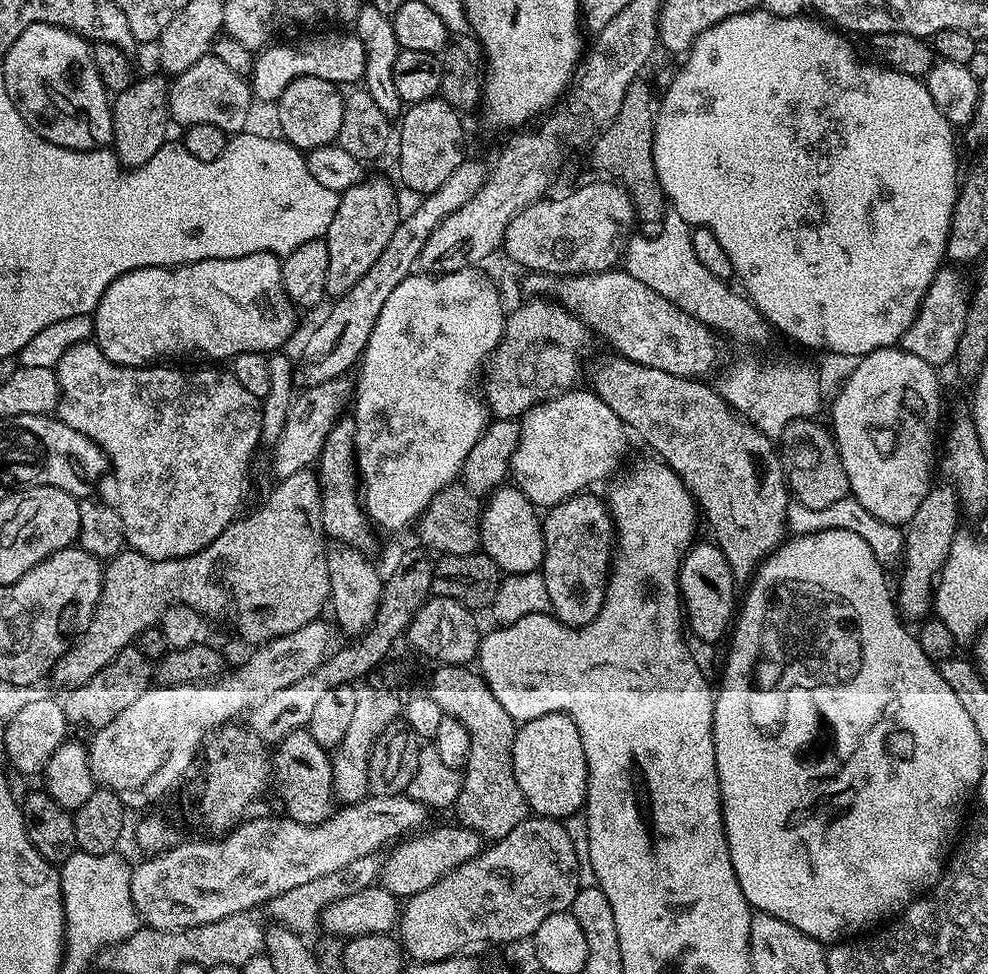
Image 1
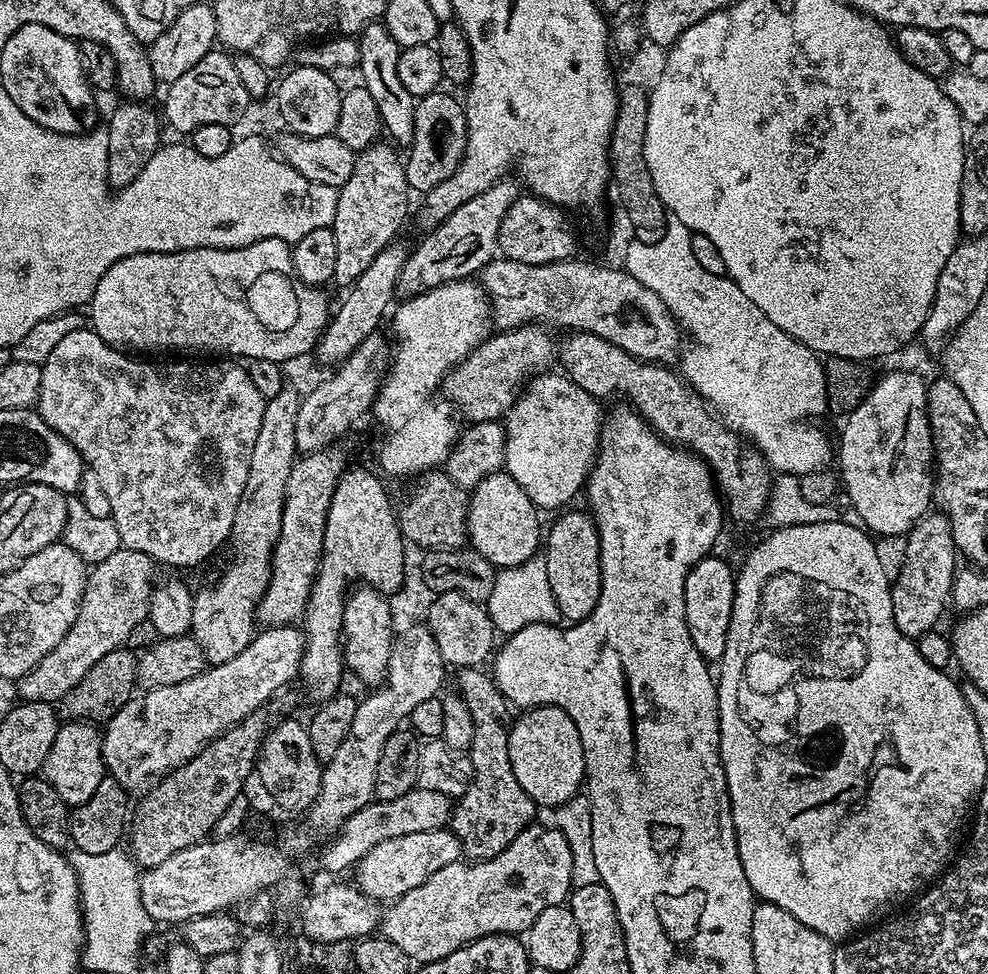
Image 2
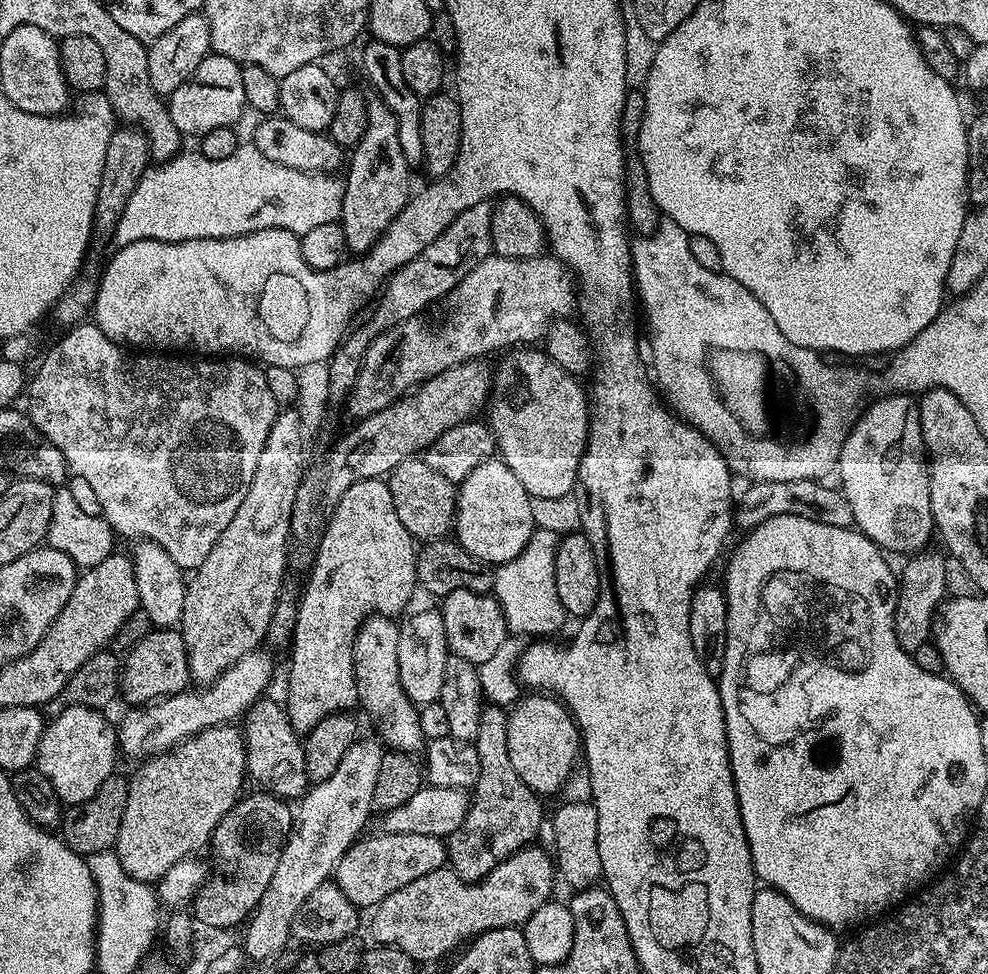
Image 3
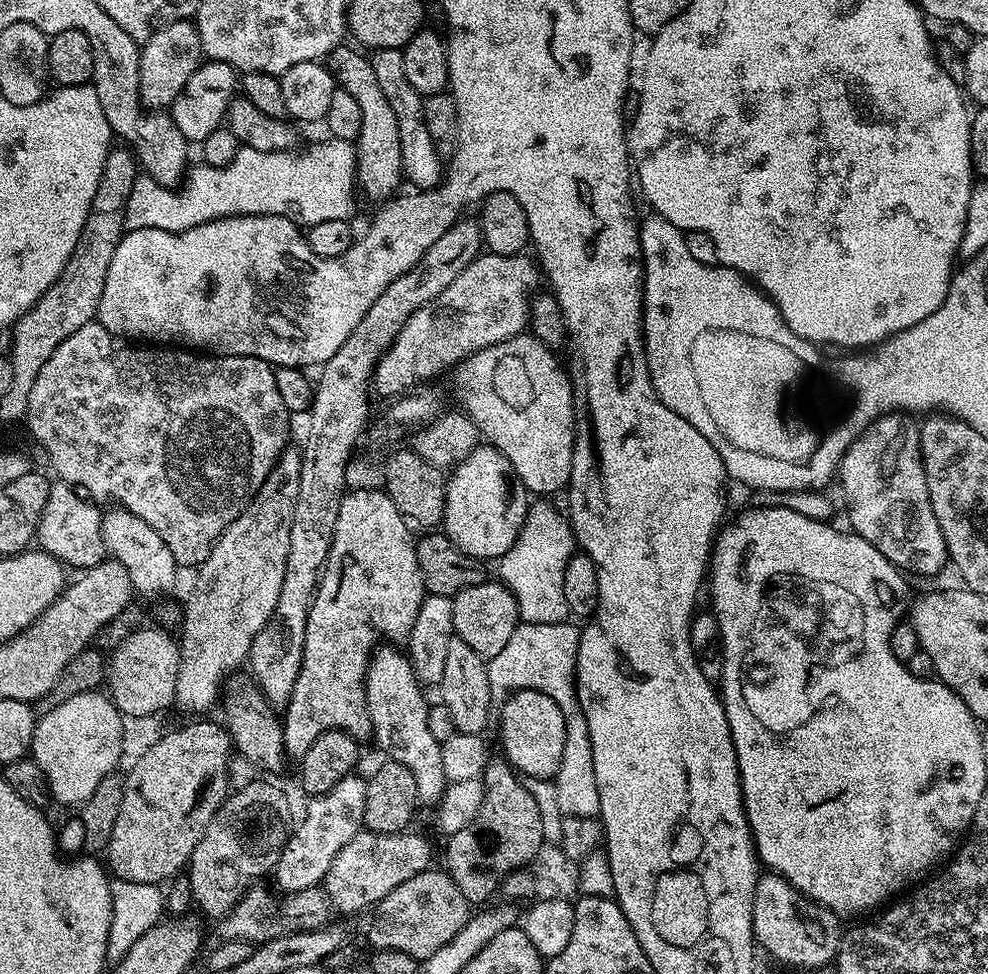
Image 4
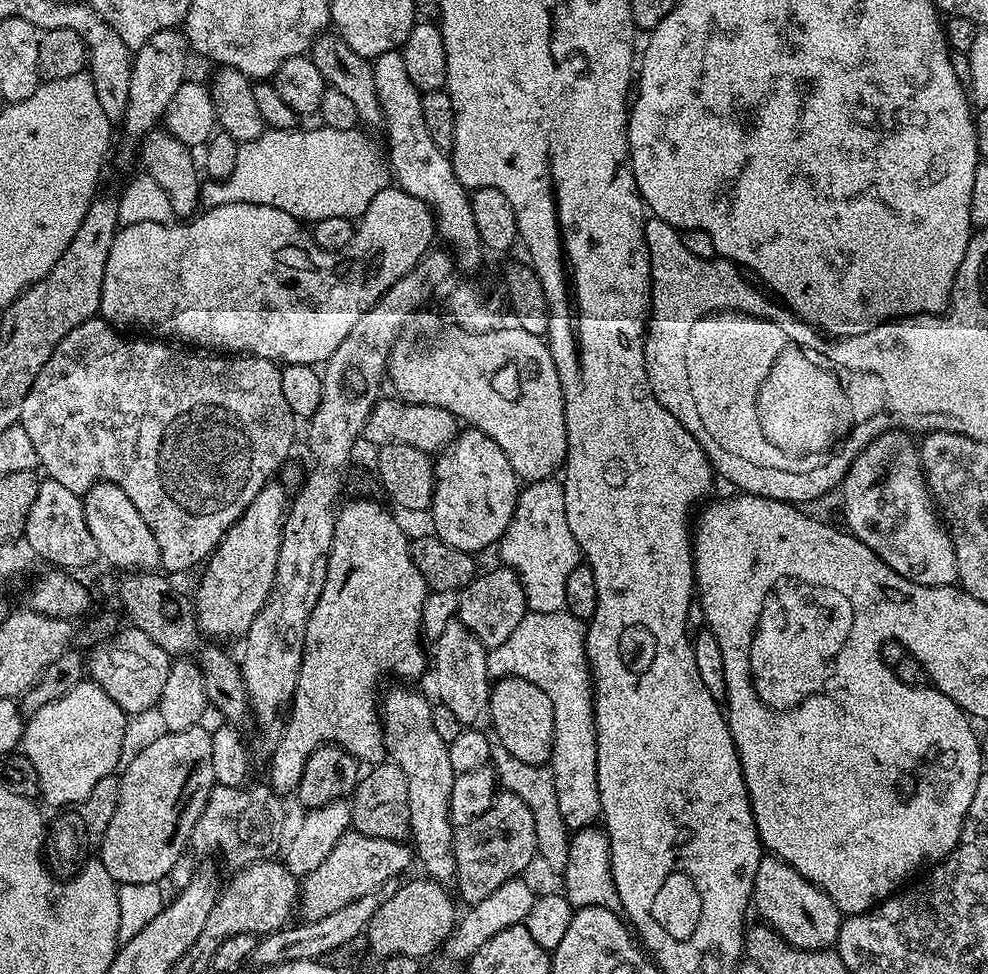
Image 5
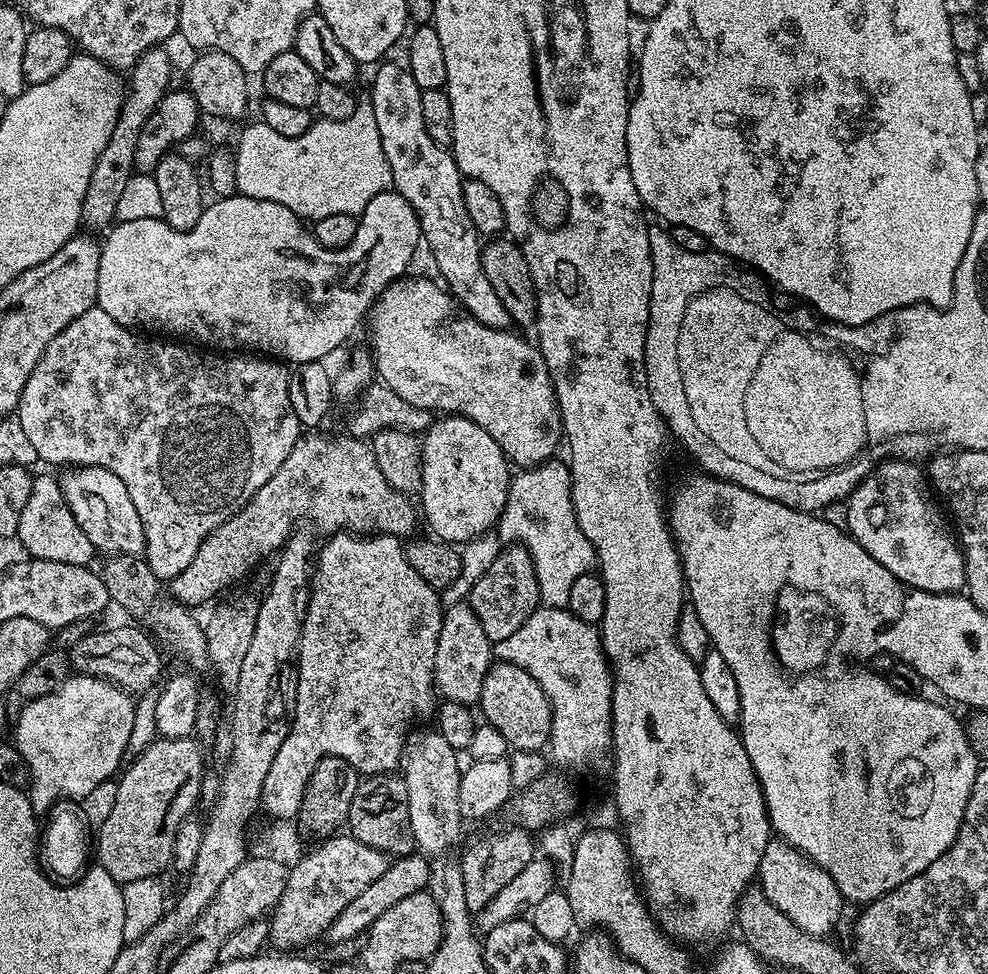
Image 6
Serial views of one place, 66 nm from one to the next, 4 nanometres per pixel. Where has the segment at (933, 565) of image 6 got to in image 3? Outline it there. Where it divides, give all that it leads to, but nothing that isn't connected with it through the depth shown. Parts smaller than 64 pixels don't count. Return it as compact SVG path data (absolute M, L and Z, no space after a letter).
M887 394L881 400L873 399L871 403L865 407L863 414L859 420L853 424L852 429L848 431L846 442L840 451L840 463L838 465L838 473L840 472L840 484L844 487L844 496L842 492L843 503L850 506L852 511L851 523L855 525L859 531L864 533L866 538L870 538L885 553L906 552L905 554L915 554L925 547L924 544L928 539L933 539L934 525L932 522L932 511L930 510L930 482L928 481L929 461L926 459L924 451L924 439L922 438L922 426L920 425L920 410L917 401L908 394Z

